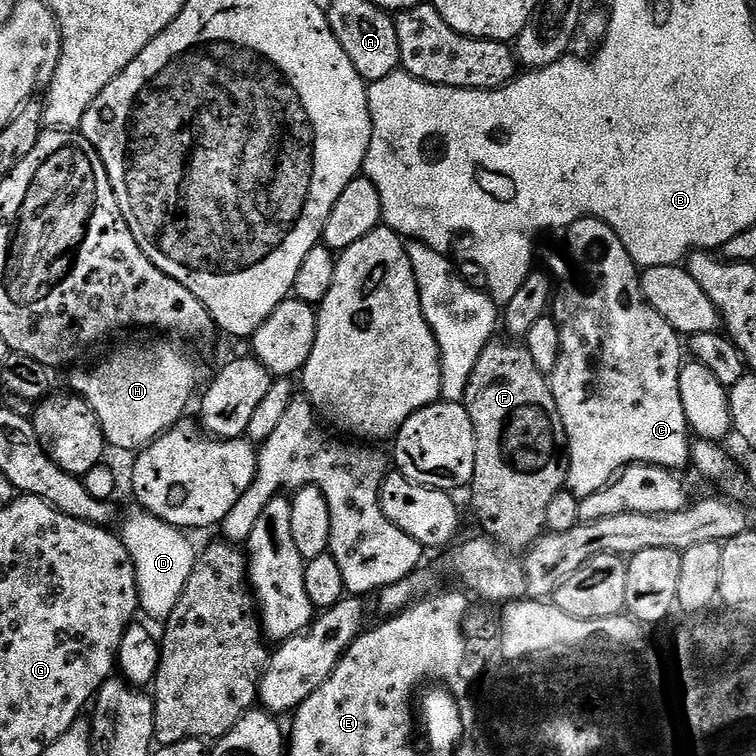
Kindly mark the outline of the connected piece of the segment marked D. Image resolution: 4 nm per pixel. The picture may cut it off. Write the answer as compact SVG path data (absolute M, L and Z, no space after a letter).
M143 510L135 511L125 518L124 525L118 528L118 535L132 560L136 575L136 594L140 599L139 611L163 621L174 610L186 586L186 578L190 578L190 570L198 552L197 549L192 549L191 542L184 537L187 535L181 529L173 528Z

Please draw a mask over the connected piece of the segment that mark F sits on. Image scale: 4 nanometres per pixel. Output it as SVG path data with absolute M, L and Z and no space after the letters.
M493 338L485 345L484 352L472 367L464 391L462 403L470 414L476 435L476 461L470 493L472 508L484 527L483 535L501 549L527 550L545 535L546 506L550 504L550 498L554 498L554 494L565 487L566 472L562 467L562 448L558 443L558 424L554 419L549 381L545 373L534 364L534 359L523 343L503 339Z

